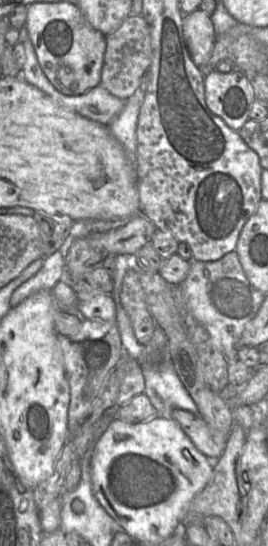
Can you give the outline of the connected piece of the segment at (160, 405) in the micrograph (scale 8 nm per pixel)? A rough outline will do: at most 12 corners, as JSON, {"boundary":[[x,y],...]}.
{"boundary":[[142,366],[144,394],[159,416],[199,415],[175,368]]}

